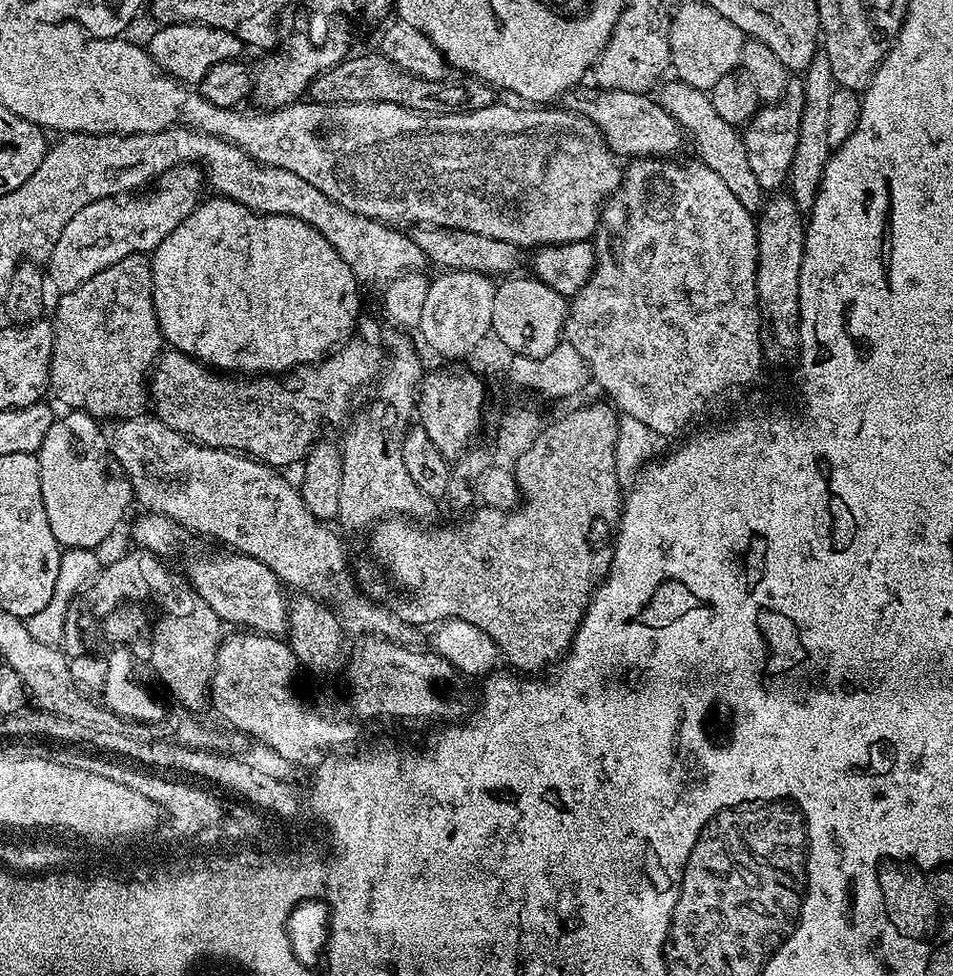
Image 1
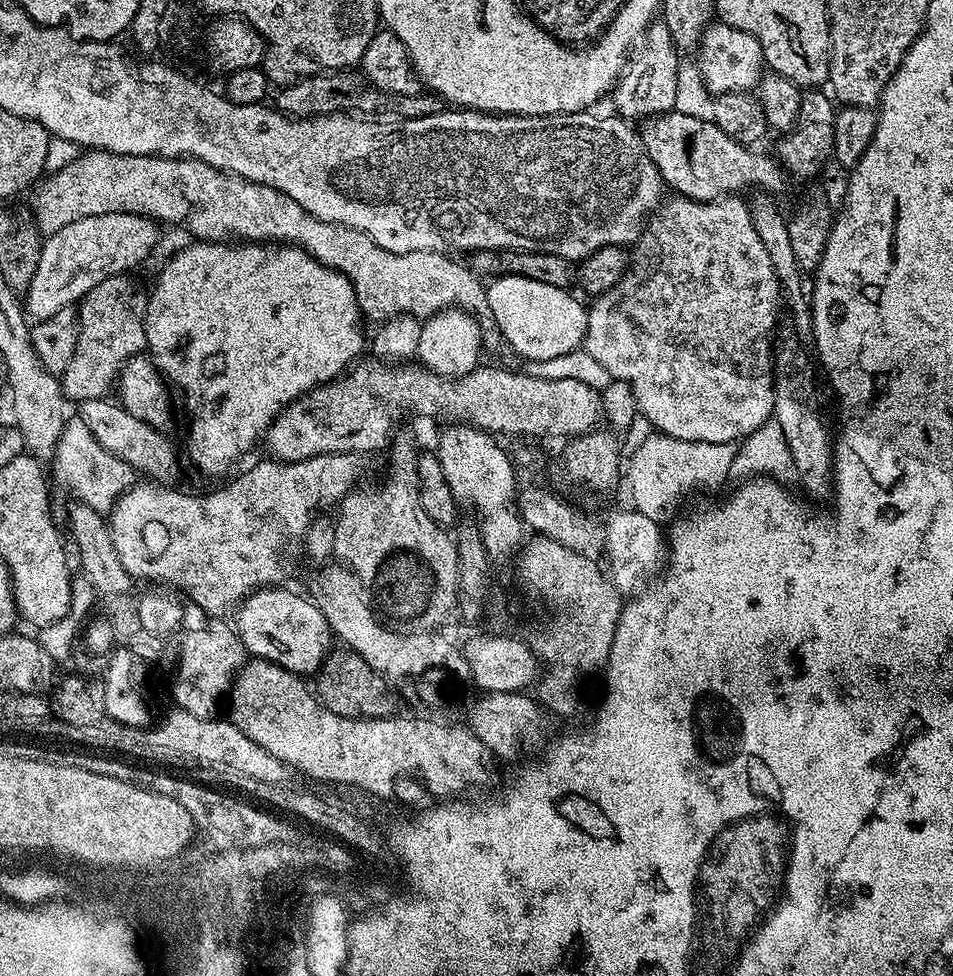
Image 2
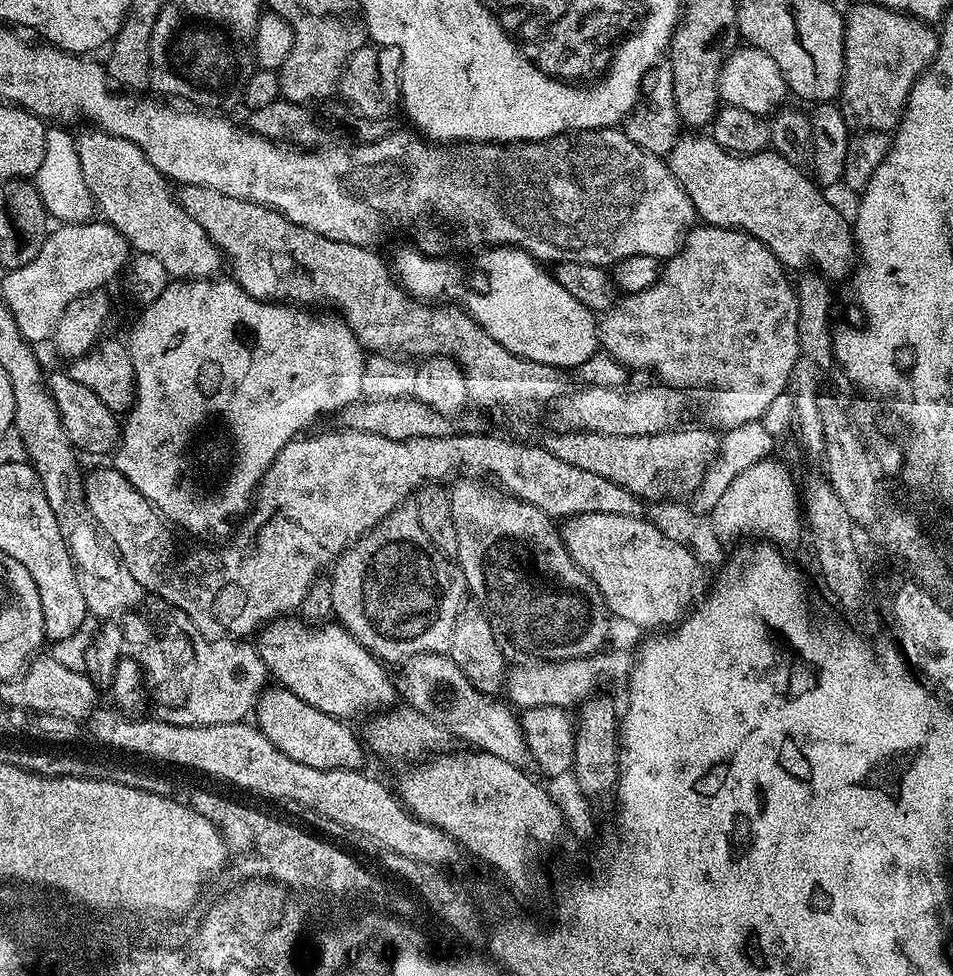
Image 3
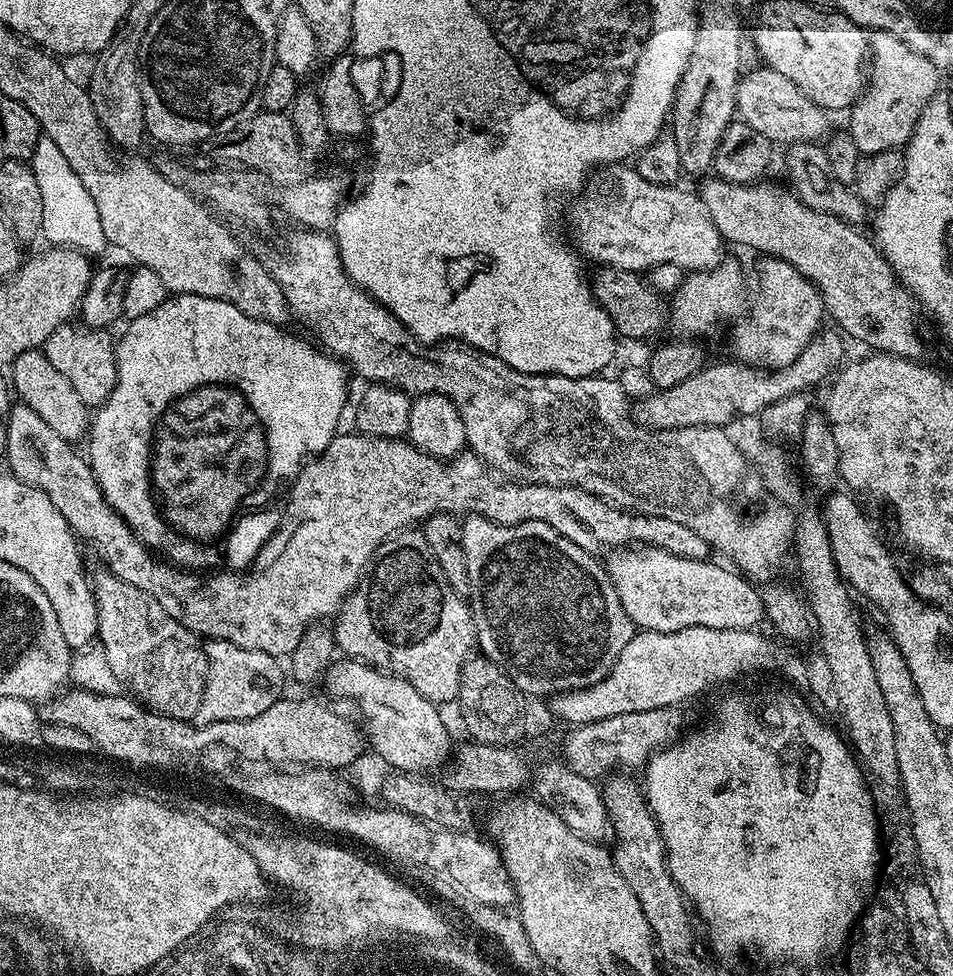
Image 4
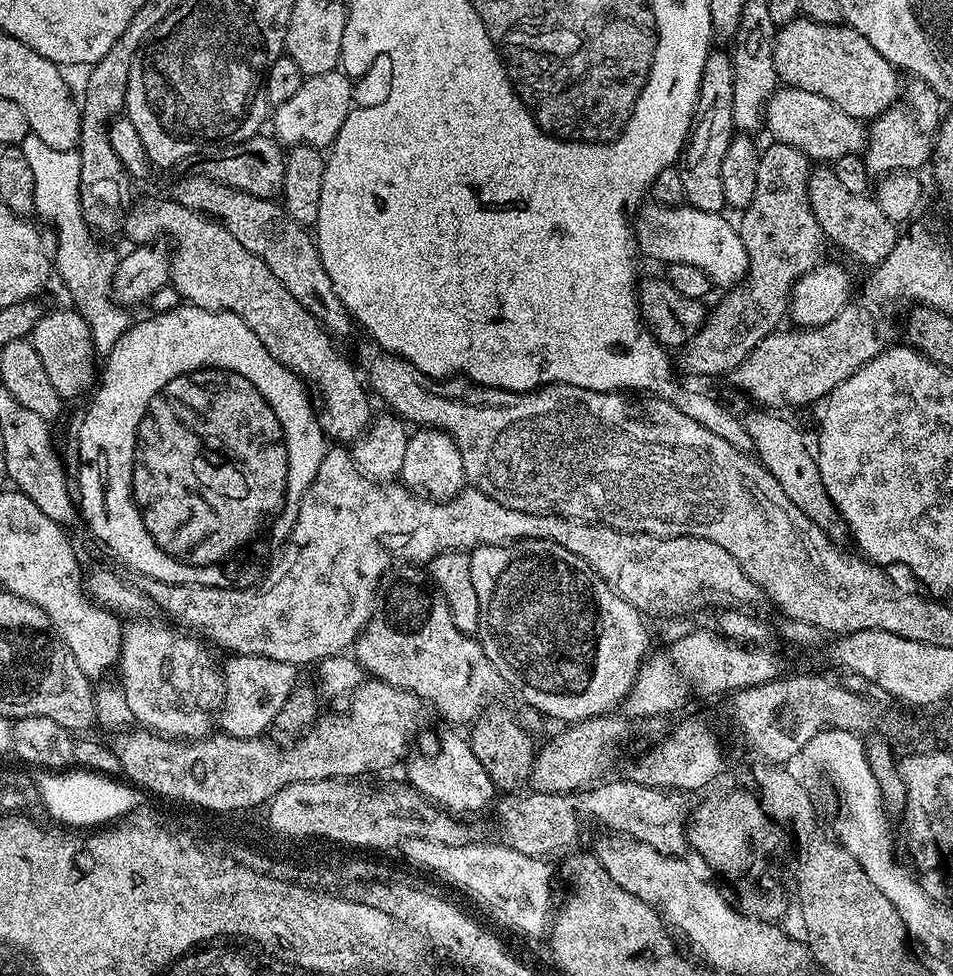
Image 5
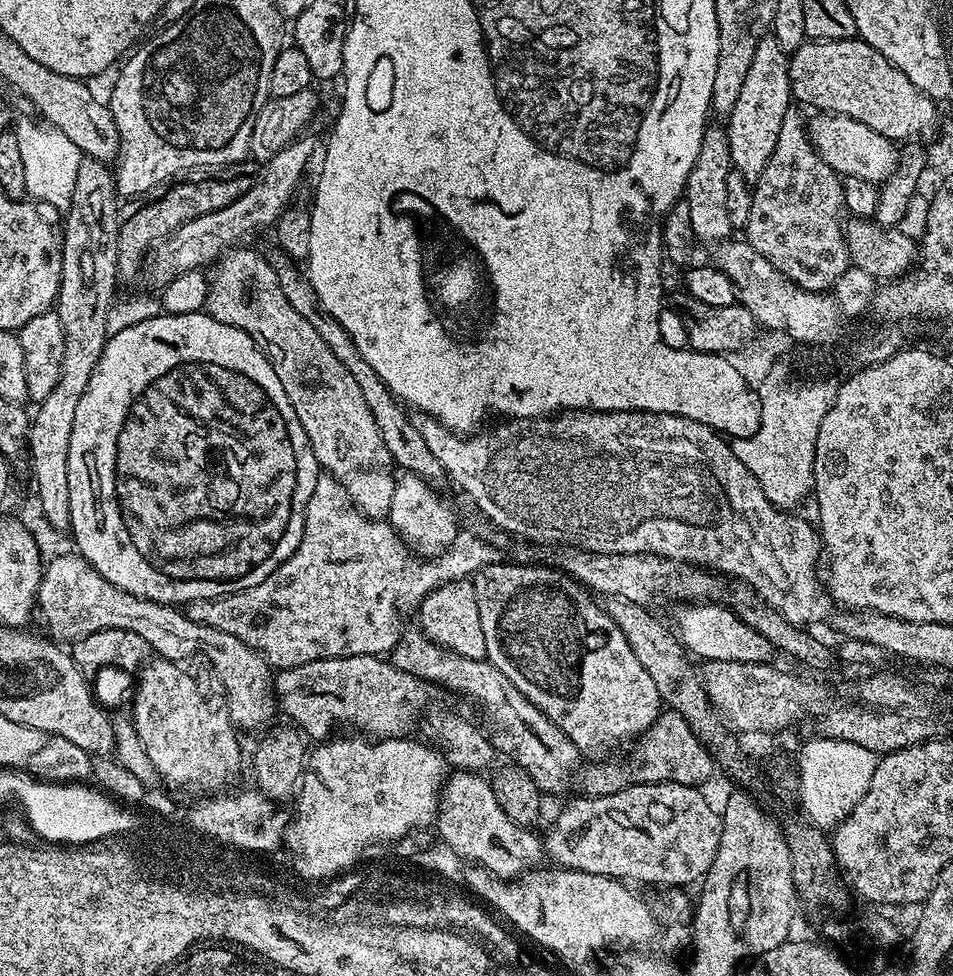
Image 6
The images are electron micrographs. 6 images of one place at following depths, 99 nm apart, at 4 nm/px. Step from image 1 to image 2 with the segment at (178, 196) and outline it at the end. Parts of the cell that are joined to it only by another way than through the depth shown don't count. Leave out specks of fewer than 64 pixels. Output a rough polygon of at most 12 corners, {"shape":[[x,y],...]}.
{"shape":[[111,212],[41,243],[22,304],[73,307],[152,252],[147,216]]}

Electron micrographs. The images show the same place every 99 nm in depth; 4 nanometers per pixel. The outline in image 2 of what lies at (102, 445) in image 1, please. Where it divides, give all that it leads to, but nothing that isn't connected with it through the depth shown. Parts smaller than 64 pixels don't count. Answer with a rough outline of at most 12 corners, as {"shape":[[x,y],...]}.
{"shape":[[71,415],[52,478],[109,513],[136,473]]}

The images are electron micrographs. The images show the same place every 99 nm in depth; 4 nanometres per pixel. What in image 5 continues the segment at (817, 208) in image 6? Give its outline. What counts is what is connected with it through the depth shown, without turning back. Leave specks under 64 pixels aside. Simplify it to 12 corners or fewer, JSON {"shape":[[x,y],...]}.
{"shape":[[794,146],[760,153],[738,220],[746,283],[679,349],[727,377],[781,327],[826,237]]}

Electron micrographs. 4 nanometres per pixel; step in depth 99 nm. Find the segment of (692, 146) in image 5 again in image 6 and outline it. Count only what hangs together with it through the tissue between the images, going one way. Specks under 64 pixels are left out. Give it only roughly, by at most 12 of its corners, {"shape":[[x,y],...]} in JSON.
{"shape":[[704,131],[686,199],[697,241],[733,235],[728,133]]}

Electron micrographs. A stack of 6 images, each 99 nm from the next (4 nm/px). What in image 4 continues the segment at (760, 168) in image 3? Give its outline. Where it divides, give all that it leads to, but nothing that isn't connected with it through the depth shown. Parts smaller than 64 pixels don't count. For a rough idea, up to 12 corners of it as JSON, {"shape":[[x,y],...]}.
{"shape":[[705,179],[720,239],[785,260],[845,337],[917,362],[921,309],[861,229]]}

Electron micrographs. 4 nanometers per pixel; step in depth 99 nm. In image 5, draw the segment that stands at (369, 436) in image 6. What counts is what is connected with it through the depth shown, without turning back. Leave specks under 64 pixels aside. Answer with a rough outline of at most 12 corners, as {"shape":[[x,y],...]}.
{"shape":[[165,198],[131,209],[136,246],[171,241],[170,284],[238,314],[321,392],[329,441],[355,442],[369,393],[333,337],[230,230]]}

